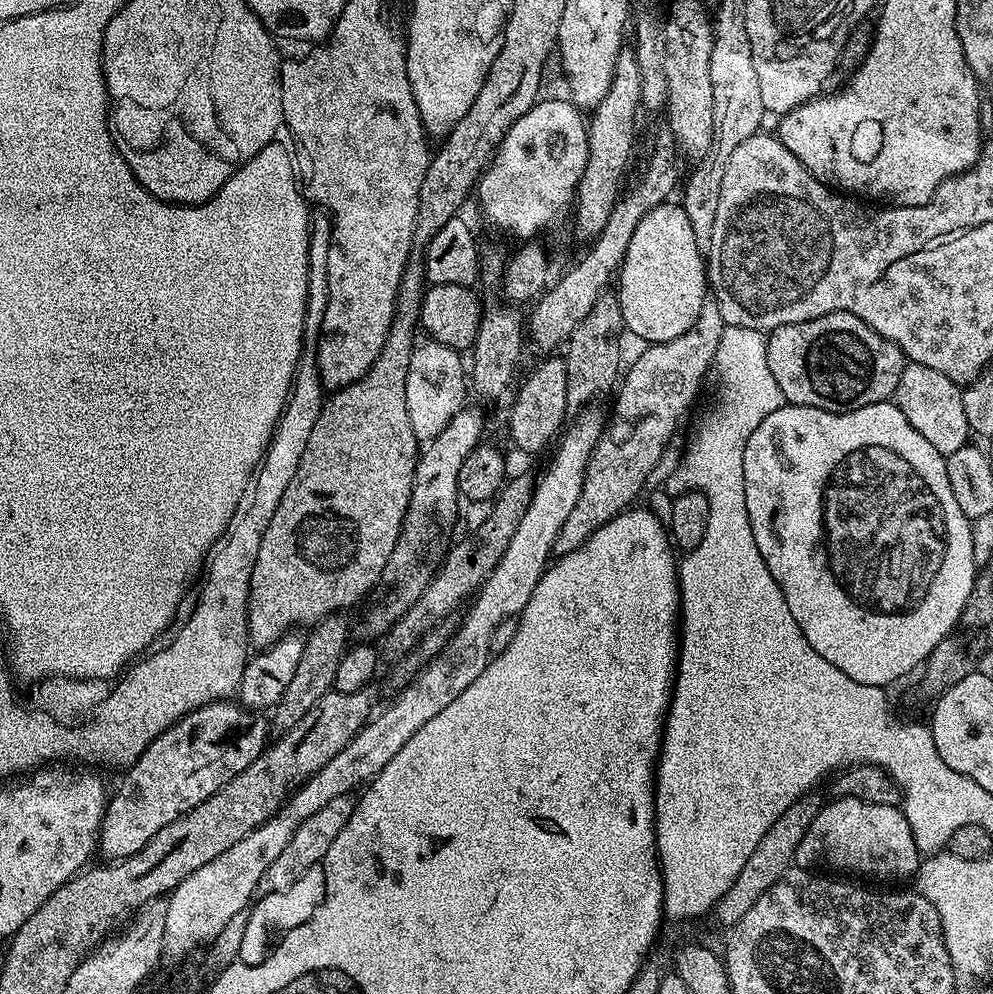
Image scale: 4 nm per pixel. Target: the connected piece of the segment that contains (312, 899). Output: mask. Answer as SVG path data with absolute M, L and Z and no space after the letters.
M321 863L314 864L304 871L302 876L284 890L270 896L258 898L251 907L251 914L238 950L237 961L244 965L260 965L270 948L270 936L274 930L285 932L296 929L308 921L318 906L324 901L326 894L325 870Z

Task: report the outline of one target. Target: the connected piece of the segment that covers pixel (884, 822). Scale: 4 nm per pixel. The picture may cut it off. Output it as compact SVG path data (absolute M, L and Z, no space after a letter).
M845 796L829 801L821 807L814 822L810 822L806 834L802 834L795 867L827 870L852 878L869 876L872 880L911 881L915 877L920 870L922 854L914 842L910 822L906 822L903 811L896 804L872 804L869 800Z

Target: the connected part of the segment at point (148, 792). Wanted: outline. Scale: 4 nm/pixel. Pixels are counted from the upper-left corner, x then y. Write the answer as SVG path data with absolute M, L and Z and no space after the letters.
M218 700L215 704L202 705L189 716L183 716L179 722L170 725L161 736L154 738L150 746L144 749L144 753L135 762L127 765L123 773L124 781L117 786L116 793L111 793L98 833L99 855L104 855L105 861L115 862L130 858L130 854L138 854L138 850L142 850L142 846L146 846L146 842L150 842L150 838L154 838L154 834L162 830L162 826L170 826L174 818L194 810L194 806L206 802L210 794L226 786L230 778L246 770L246 766L257 760L269 743L269 721L260 716L263 715L245 710L239 703Z

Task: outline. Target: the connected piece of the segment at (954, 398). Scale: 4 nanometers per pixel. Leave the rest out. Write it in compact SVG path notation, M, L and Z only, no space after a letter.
M905 363L902 377L899 378L892 396L914 430L918 430L918 434L941 455L947 456L969 443L968 436L970 437L972 431L962 405L963 389L947 378L946 374L920 363Z

